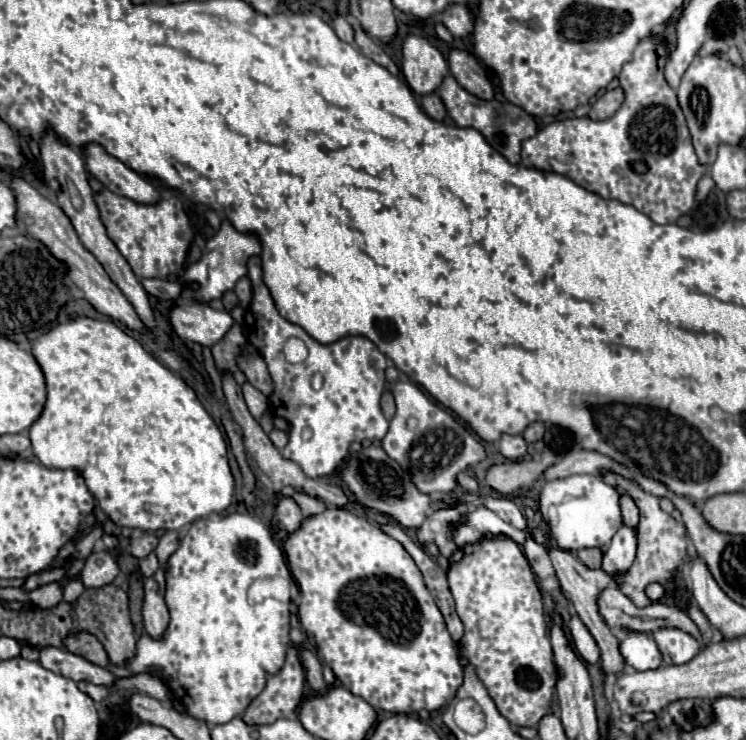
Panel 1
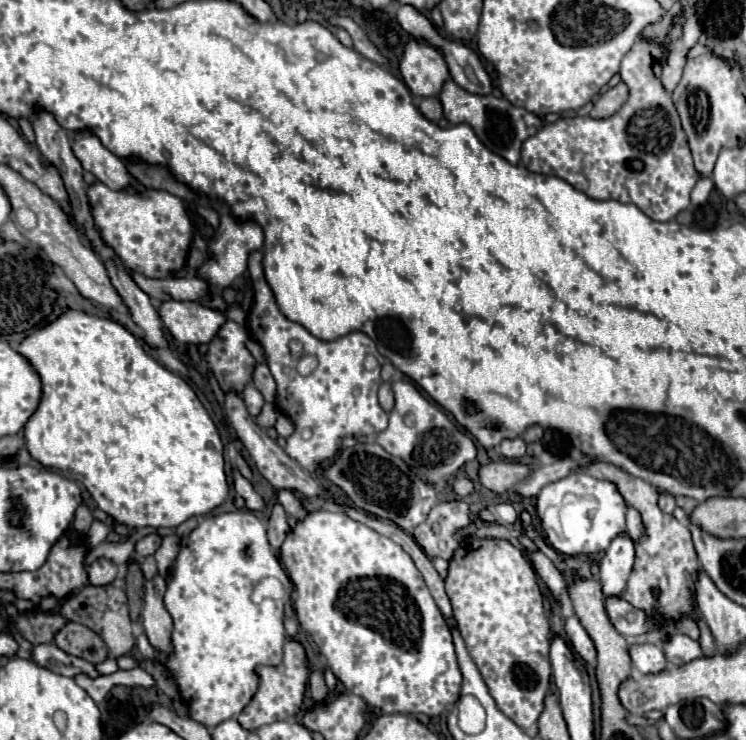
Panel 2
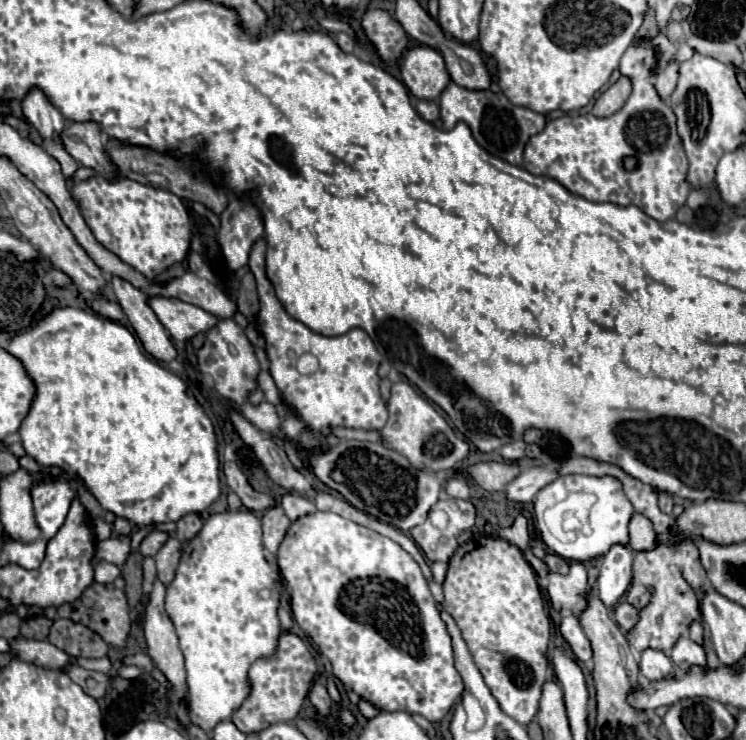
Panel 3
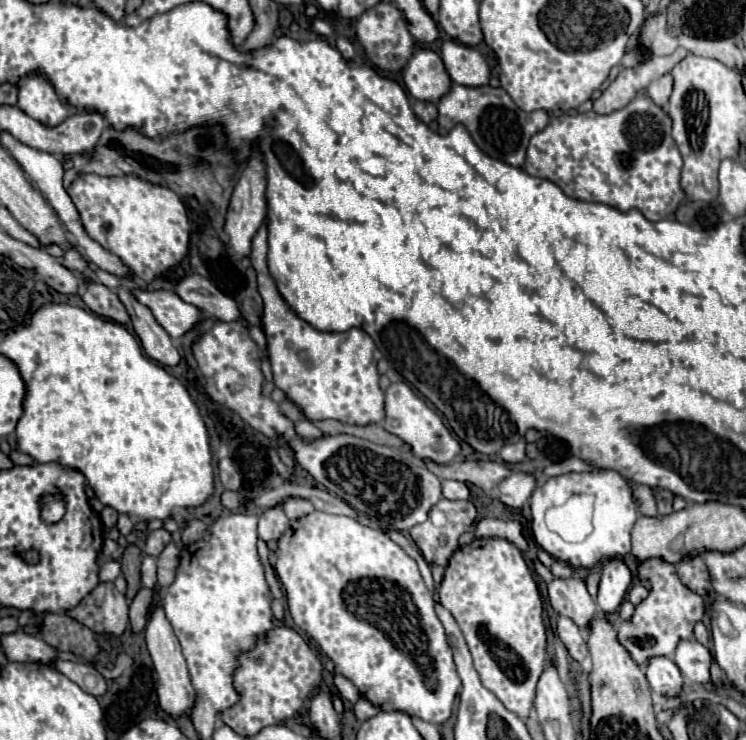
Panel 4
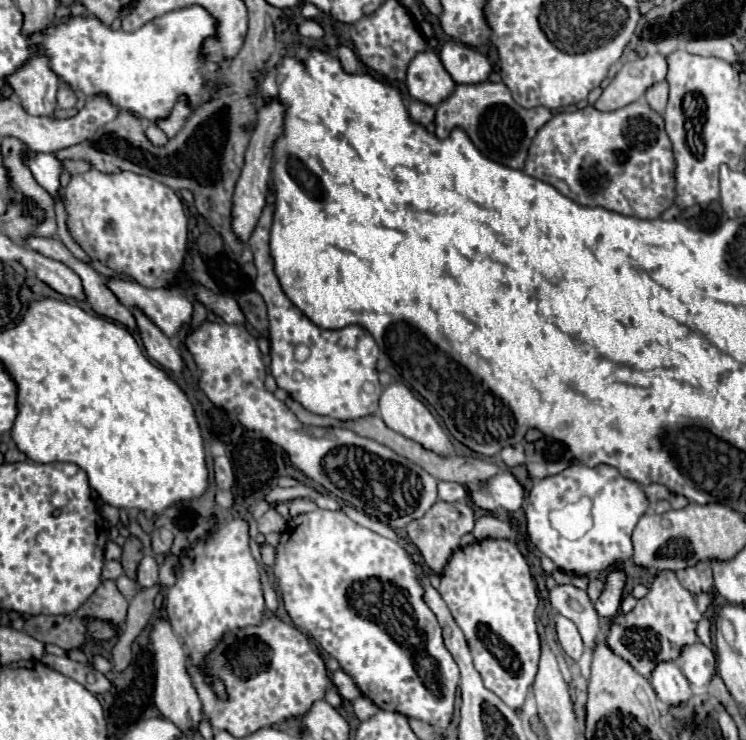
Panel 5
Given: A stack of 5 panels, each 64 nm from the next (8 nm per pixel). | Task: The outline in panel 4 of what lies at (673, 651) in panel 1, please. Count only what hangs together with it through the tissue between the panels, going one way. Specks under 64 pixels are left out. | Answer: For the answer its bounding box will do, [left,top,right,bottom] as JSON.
[674,640,712,682]

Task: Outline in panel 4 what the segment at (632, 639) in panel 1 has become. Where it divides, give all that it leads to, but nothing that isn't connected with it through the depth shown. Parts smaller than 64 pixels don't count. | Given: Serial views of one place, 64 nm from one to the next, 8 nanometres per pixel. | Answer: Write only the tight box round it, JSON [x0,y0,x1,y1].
[646,656,684,698]

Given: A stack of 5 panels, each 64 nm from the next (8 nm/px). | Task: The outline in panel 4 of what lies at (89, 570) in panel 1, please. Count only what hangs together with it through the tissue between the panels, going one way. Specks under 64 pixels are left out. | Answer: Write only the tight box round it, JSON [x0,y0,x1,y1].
[100,560,120,582]

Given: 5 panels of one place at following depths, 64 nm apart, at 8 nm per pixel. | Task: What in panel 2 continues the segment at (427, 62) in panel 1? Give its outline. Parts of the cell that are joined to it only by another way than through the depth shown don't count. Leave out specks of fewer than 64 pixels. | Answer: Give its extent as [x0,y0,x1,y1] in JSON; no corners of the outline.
[400,40,450,96]

